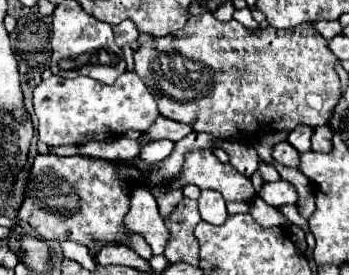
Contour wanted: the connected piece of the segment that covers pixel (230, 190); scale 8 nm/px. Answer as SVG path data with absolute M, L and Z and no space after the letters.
M212 150L188 152L182 172L166 184L166 190L184 188L188 184L196 184L200 190L216 190L224 196L224 200L250 202L256 196L250 178L232 168L232 164L220 162Z

